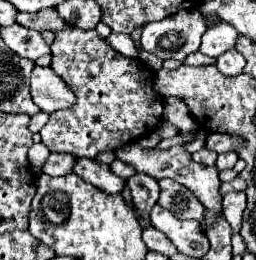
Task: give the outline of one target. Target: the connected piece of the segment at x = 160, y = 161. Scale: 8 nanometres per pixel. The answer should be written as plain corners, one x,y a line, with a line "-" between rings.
129,144
129,146
121,146
121,150
113,152
117,160
123,160
125,164
133,166
137,172
145,172
149,176
153,176
155,180
159,178
171,178
181,182
183,186
187,186
189,190
193,190
193,194
201,200
201,204
205,206
205,220
203,220
203,230
215,222
217,214
221,212
221,196
219,196
219,176
217,176
217,168
215,166
201,166
197,162
191,160
191,154
185,150
185,144
173,146
169,150
143,150
137,144

